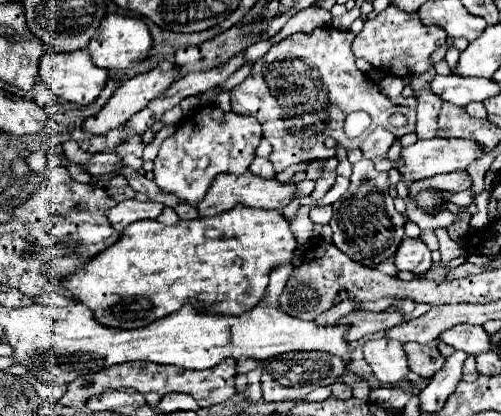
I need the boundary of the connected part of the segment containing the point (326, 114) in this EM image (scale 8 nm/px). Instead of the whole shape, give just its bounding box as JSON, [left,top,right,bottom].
[231,26,415,172]

